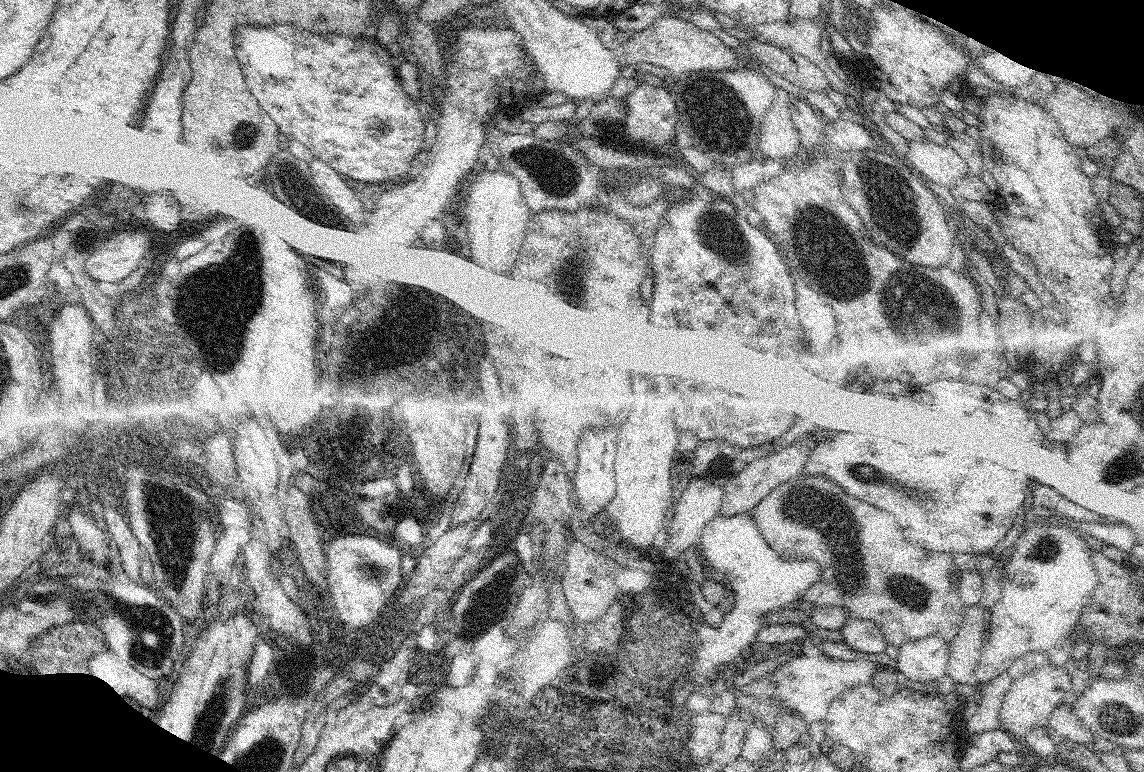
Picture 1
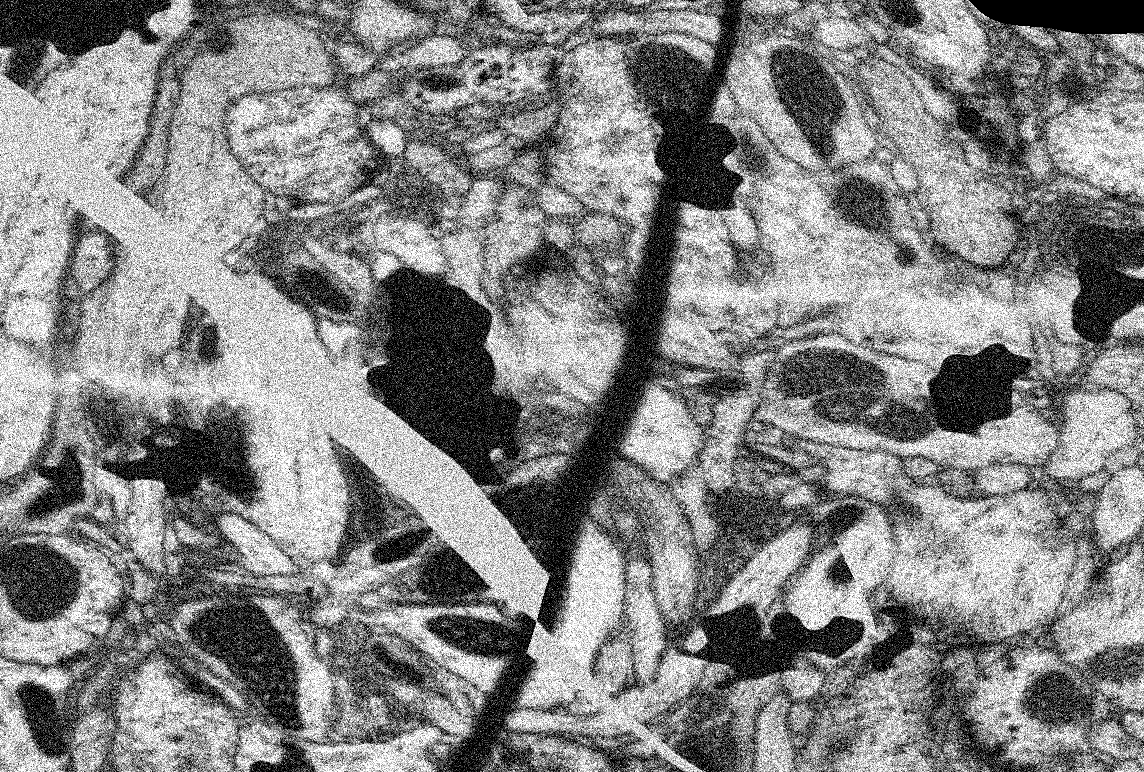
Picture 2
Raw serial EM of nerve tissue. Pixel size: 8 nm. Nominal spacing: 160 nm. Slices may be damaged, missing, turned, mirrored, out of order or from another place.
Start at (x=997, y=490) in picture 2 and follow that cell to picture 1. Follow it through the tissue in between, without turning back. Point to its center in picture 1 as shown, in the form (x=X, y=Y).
(x=924, y=660)

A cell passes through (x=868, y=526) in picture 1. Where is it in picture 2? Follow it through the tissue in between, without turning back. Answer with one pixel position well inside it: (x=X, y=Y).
(x=843, y=395)

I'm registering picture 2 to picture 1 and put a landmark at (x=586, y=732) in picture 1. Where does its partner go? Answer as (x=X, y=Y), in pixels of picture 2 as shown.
(x=668, y=698)

